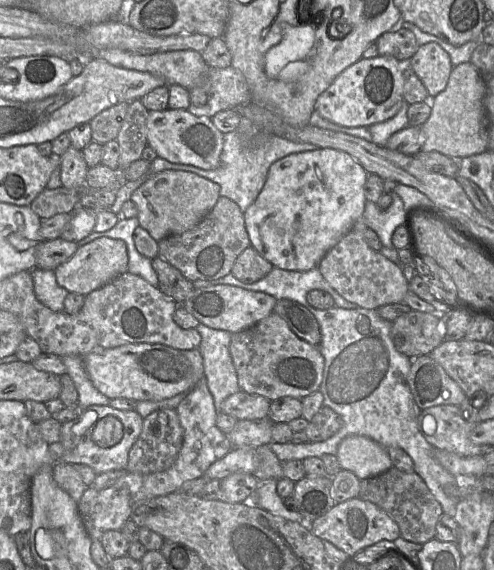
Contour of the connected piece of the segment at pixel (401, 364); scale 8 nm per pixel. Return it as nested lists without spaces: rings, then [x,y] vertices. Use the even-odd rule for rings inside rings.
[[[274,267],[268,275],[266,275],[264,278],[261,280],[254,282],[252,284],[246,284],[244,283],[243,289],[250,290],[250,291],[258,291],[258,292],[264,292],[267,293],[277,300],[280,299],[289,299],[296,301],[303,306],[305,306],[317,319],[319,325],[320,325],[320,330],[321,330],[321,342],[319,344],[319,350],[324,357],[324,370],[323,370],[323,378],[322,378],[322,383],[320,385],[320,392],[323,394],[323,405],[331,408],[334,412],[336,412],[341,419],[343,420],[343,426],[338,430],[336,434],[334,434],[332,437],[329,439],[322,441],[322,442],[307,442],[303,444],[293,444],[291,442],[281,444],[281,443],[271,443],[270,447],[271,450],[274,452],[274,454],[277,456],[277,458],[281,462],[286,462],[289,460],[304,460],[305,458],[308,457],[321,457],[323,455],[336,455],[338,451],[338,445],[339,443],[347,436],[349,435],[360,435],[360,436],[365,436],[368,437],[378,444],[380,444],[384,448],[389,448],[389,447],[399,447],[403,449],[413,460],[413,470],[423,479],[423,481],[426,483],[436,500],[440,503],[442,511],[444,514],[447,514],[451,517],[454,516],[456,512],[456,505],[460,499],[458,499],[456,496],[458,495],[458,487],[459,487],[459,479],[456,478],[454,475],[452,475],[450,472],[448,472],[439,462],[436,461],[436,459],[433,457],[433,450],[434,447],[428,443],[423,435],[419,432],[417,428],[417,419],[418,416],[421,412],[421,409],[418,407],[416,404],[413,395],[410,391],[408,382],[407,382],[407,376],[409,374],[410,368],[411,368],[411,362],[414,358],[410,358],[402,353],[400,353],[394,346],[393,341],[390,336],[390,331],[391,331],[391,326],[392,322],[383,319],[380,317],[376,309],[366,309],[366,308],[361,308],[355,303],[347,303],[341,298],[336,298],[335,306],[330,308],[330,309],[317,309],[313,307],[307,300],[307,294],[314,289],[318,290],[323,290],[323,291],[329,291],[330,295],[333,294],[332,292],[337,292],[335,289],[333,289],[330,284],[325,280],[321,272],[319,271],[318,267],[312,268],[308,271],[301,272],[301,271],[292,271],[292,270],[283,270],[280,268]]]

